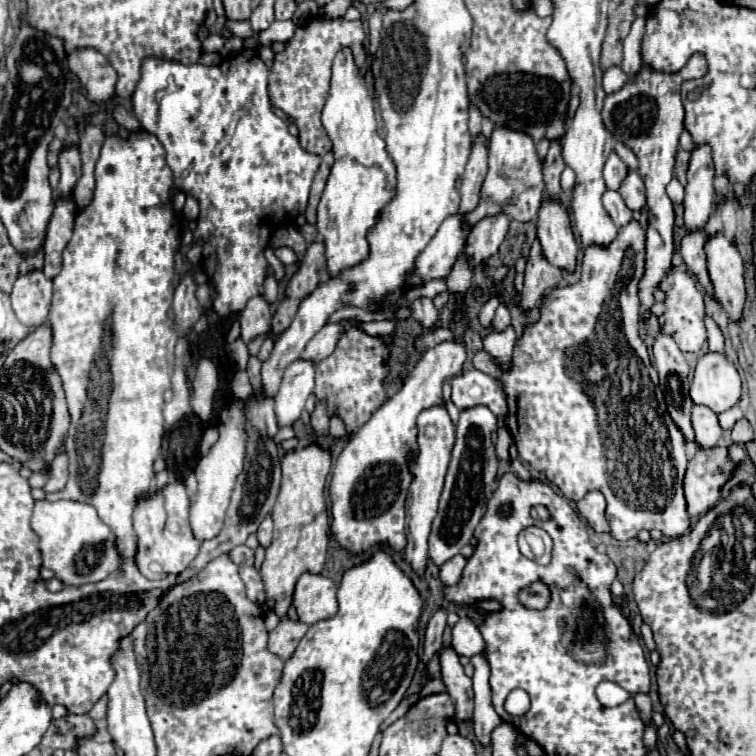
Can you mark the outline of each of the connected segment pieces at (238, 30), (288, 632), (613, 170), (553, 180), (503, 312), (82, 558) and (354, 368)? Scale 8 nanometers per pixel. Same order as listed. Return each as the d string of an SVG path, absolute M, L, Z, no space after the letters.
M226 19L225 27L229 28L229 30L233 32L233 36L239 36L241 40L245 40L245 38L249 38L249 36L253 34L249 20L232 21Z
M283 618L279 626L269 632L269 650L281 656L283 660L287 660L295 652L305 632L307 632L307 624L291 620L291 618Z
M615 152L609 154L605 168L603 168L603 176L605 176L607 188L611 190L617 190L621 186L621 180L627 176L627 166L621 162L621 158Z
M551 140L551 148L549 148L545 162L543 162L543 176L545 176L547 194L555 200L559 200L559 194L561 194L559 178L561 178L563 170L565 170L565 162L561 156L561 144L559 144L559 140Z
M499 304L499 308L497 308L497 312L495 312L495 318L493 318L493 330L505 330L507 326L511 324L511 314L509 314L509 308L507 308L507 304Z
M39 500L35 502L31 528L39 536L43 566L53 570L63 584L81 586L89 582L101 582L125 560L117 550L111 528L99 520L97 510L89 502Z
M349 326L341 336L335 352L317 364L315 394L319 400L327 400L329 414L337 412L341 416L347 432L355 432L359 426L363 426L385 402L383 378L387 376L387 356L387 346L379 338L363 334L357 326Z

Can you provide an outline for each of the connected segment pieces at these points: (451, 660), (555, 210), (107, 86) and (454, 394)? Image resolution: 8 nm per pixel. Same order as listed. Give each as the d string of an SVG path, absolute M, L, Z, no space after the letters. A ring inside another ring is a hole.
M453 648L441 650L441 678L447 686L447 694L455 702L455 720L469 722L473 716L471 678L465 676L459 656L453 652Z
M551 198L543 200L537 216L537 238L541 242L545 258L561 268L573 270L577 260L577 244L571 232L569 212L561 202L551 202Z
M91 48L73 50L69 54L69 70L79 78L85 96L93 104L113 102L117 74L103 54Z
M469 370L451 378L451 400L461 410L481 404L487 406L497 417L505 417L508 412L501 388L491 376L479 370Z

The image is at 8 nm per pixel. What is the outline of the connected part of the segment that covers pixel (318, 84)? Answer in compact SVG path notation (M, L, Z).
M309 20L303 26L297 26L295 36L287 42L281 54L275 54L275 62L269 74L269 98L271 104L287 112L295 118L299 128L299 142L303 150L311 154L327 154L331 150L329 136L321 124L321 110L327 100L329 92L329 78L331 78L331 64L335 54L349 46L355 54L355 62L359 64L361 72L367 68L367 54L363 50L363 24L361 20Z

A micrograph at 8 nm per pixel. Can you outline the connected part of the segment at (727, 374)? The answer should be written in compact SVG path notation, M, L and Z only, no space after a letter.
M707 352L697 362L689 394L693 404L707 406L717 414L725 412L735 406L741 396L739 372L725 354Z

